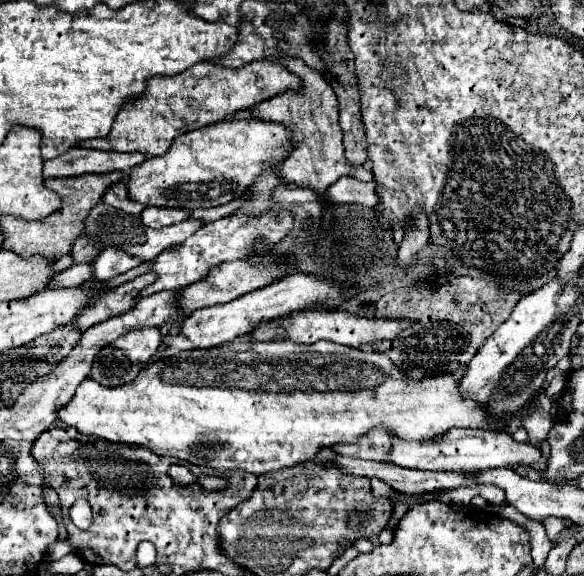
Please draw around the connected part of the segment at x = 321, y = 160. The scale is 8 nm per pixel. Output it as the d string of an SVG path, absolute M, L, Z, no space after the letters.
M282 55L278 57L278 61L304 81L302 93L286 91L268 101L262 101L256 107L252 107L252 117L258 117L262 121L276 121L290 127L294 135L294 149L280 167L274 167L274 173L278 173L286 183L296 187L310 187L322 197L326 189L342 175L362 175L366 169L356 169L348 165L344 157L342 129L338 125L338 101L332 87L324 81L324 77L318 71L306 67L302 59Z

